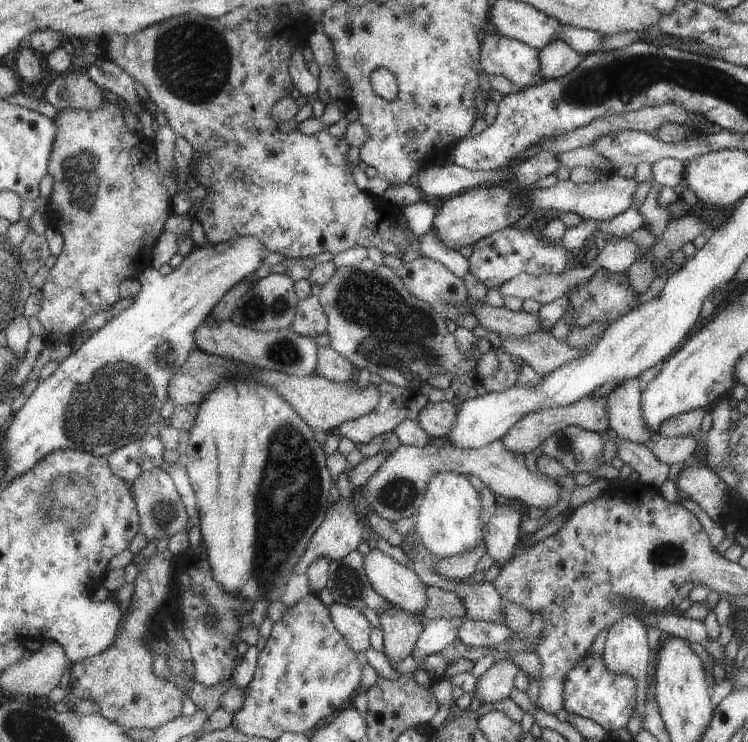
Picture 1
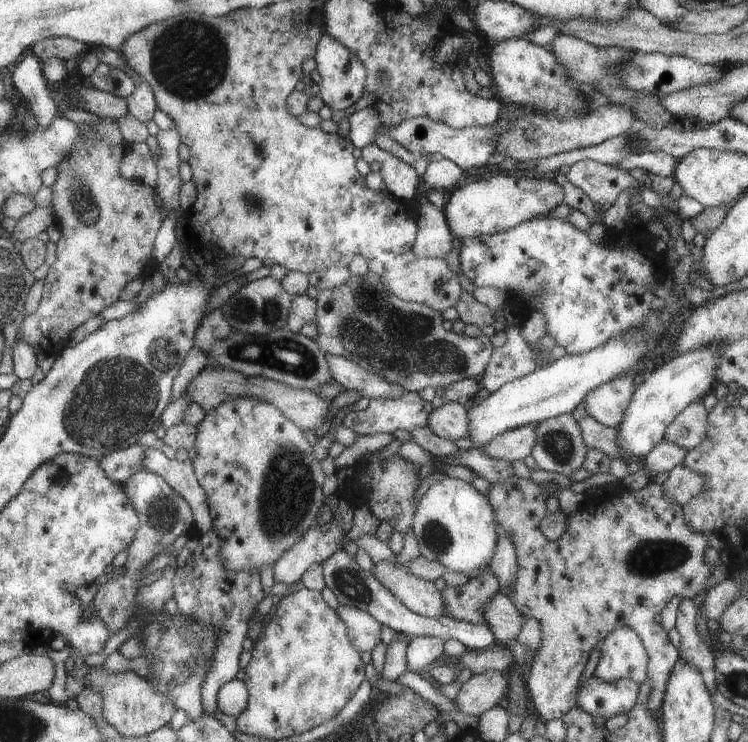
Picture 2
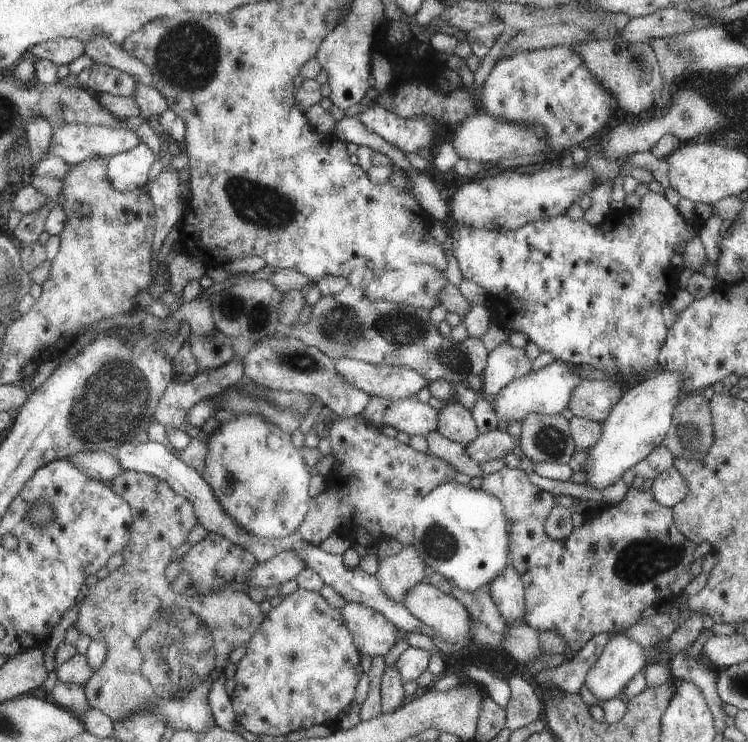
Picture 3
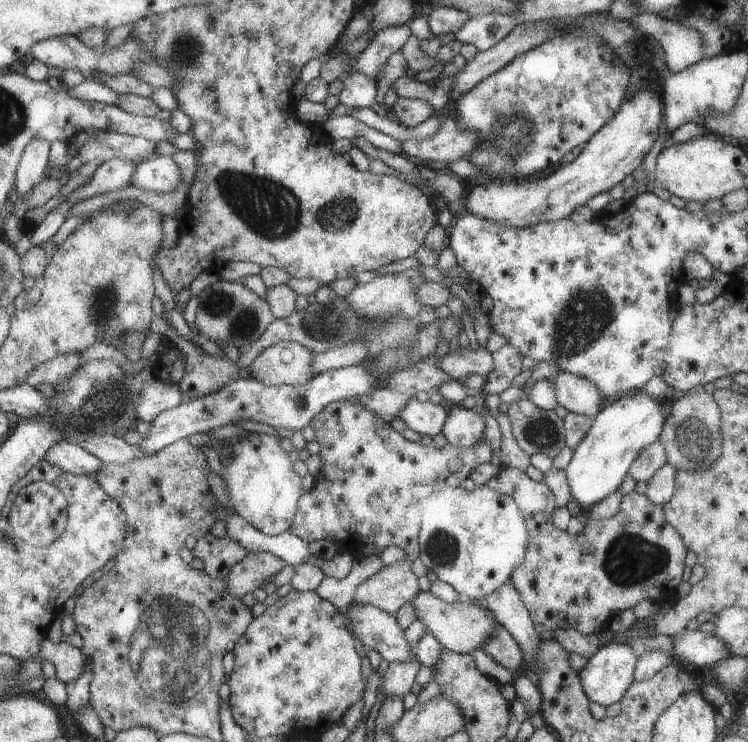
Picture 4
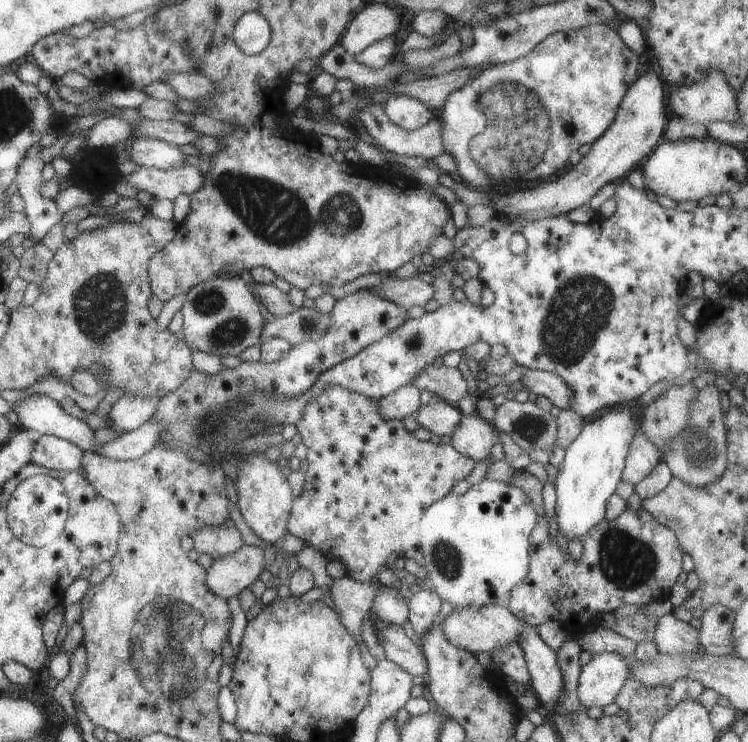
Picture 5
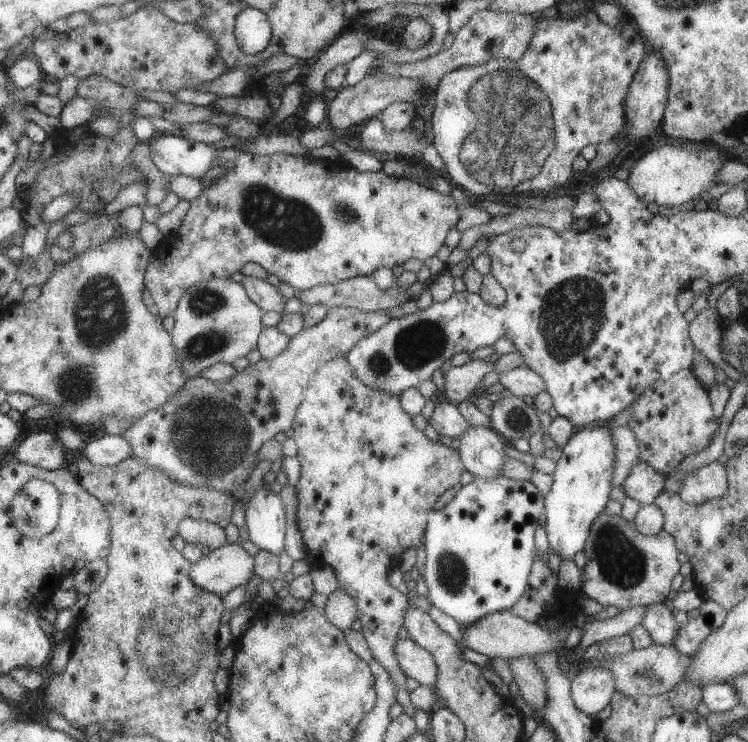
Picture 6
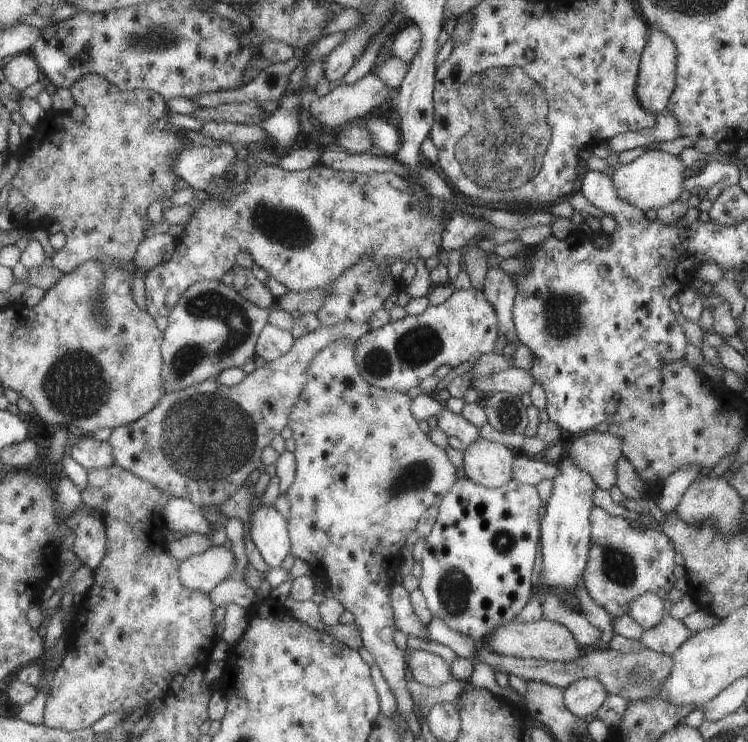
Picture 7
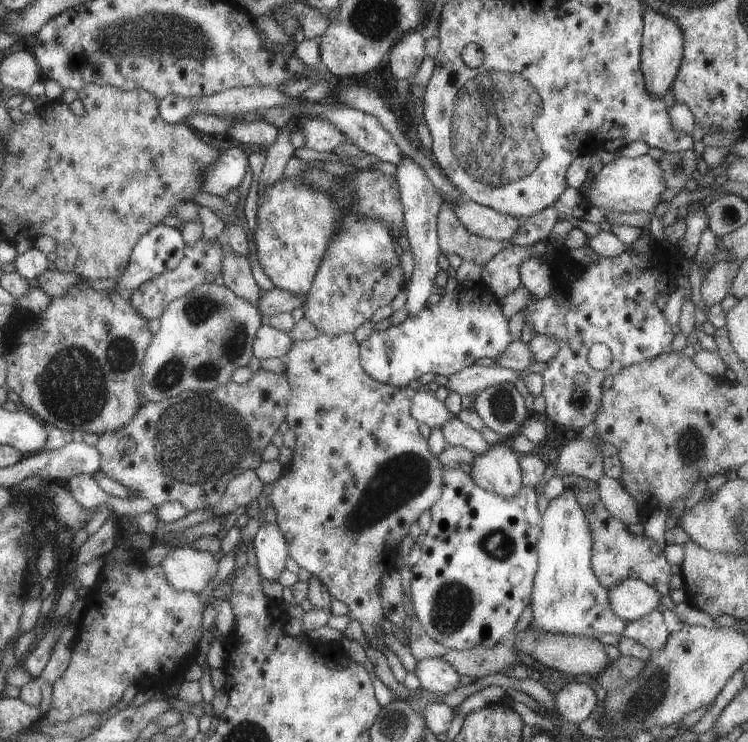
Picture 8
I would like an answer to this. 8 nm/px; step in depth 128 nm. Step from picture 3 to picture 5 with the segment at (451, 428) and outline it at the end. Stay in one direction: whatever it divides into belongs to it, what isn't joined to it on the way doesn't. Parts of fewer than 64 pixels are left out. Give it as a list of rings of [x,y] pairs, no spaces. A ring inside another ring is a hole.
[[[471,413],[460,415],[456,428],[445,440],[462,455],[483,461],[493,444],[493,429],[485,419]]]

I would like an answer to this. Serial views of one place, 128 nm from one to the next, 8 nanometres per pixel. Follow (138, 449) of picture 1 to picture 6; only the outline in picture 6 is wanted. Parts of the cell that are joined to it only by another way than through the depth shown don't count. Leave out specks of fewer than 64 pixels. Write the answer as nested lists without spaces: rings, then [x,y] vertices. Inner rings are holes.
[[[41,429],[19,440],[8,458],[53,471],[63,462],[63,450],[55,434]]]

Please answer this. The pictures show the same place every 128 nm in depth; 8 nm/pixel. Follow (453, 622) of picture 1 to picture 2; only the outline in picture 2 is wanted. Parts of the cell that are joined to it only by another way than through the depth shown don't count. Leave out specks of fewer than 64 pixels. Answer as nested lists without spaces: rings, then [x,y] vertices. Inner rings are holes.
[[[416,636],[409,640],[406,646],[406,668],[417,673],[426,667],[435,657],[442,654],[444,640],[434,636]]]

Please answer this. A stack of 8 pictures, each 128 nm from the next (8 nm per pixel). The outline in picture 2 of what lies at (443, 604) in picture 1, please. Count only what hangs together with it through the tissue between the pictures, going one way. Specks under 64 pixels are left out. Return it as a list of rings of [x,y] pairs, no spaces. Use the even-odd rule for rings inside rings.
[[[485,567],[478,577],[469,579],[458,586],[445,585],[440,590],[444,601],[444,614],[470,623],[485,623],[483,605],[498,590],[498,582],[489,567]]]

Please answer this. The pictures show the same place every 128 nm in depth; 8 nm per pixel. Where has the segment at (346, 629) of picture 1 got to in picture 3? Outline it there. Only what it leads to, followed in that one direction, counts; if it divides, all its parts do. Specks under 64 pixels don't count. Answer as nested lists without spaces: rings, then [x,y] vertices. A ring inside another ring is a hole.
[[[344,603],[339,609],[355,639],[356,649],[370,657],[383,656],[397,642],[397,630],[381,613],[357,603]]]

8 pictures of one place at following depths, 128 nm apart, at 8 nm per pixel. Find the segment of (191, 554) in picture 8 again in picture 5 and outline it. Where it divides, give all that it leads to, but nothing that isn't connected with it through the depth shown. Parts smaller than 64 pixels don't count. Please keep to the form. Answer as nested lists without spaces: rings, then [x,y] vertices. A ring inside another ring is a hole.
[[[241,545],[234,553],[215,559],[205,570],[209,590],[230,598],[244,594],[265,568],[264,550],[252,545]]]

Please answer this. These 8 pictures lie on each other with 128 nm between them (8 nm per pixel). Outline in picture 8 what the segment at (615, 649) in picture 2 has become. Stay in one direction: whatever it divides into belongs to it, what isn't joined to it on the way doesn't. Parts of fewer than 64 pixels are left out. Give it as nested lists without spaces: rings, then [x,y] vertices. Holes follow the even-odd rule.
[[[568,682],[553,695],[554,708],[564,719],[579,723],[591,716],[597,705],[595,692],[587,683]]]

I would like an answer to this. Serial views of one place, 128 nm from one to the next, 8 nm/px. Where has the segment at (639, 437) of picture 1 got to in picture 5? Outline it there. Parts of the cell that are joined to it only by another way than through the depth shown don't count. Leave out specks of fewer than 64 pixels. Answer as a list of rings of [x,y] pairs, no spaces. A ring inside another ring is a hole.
[[[526,369],[520,376],[520,381],[527,392],[533,392],[537,397],[547,397],[552,402],[552,406],[560,409],[570,408],[570,400],[574,392],[556,374]]]

